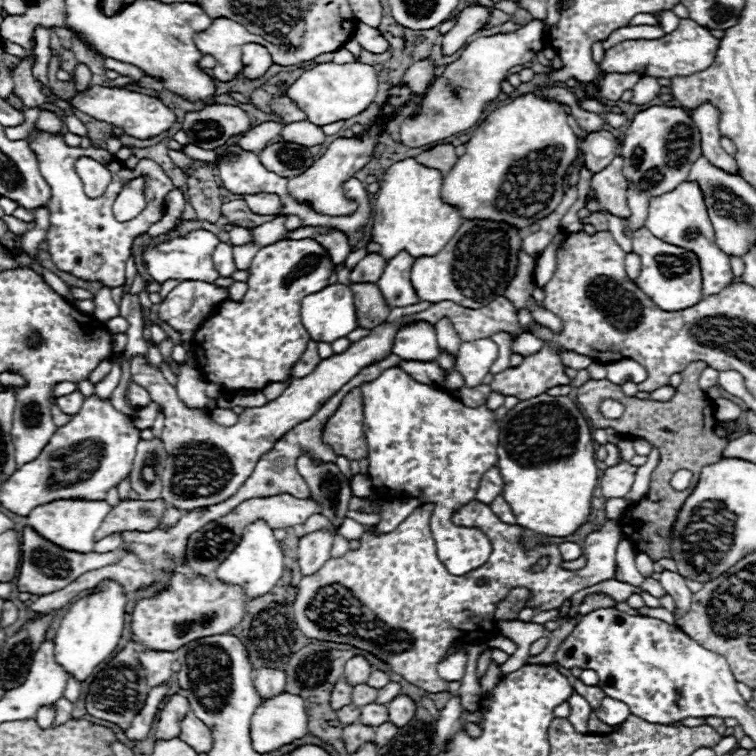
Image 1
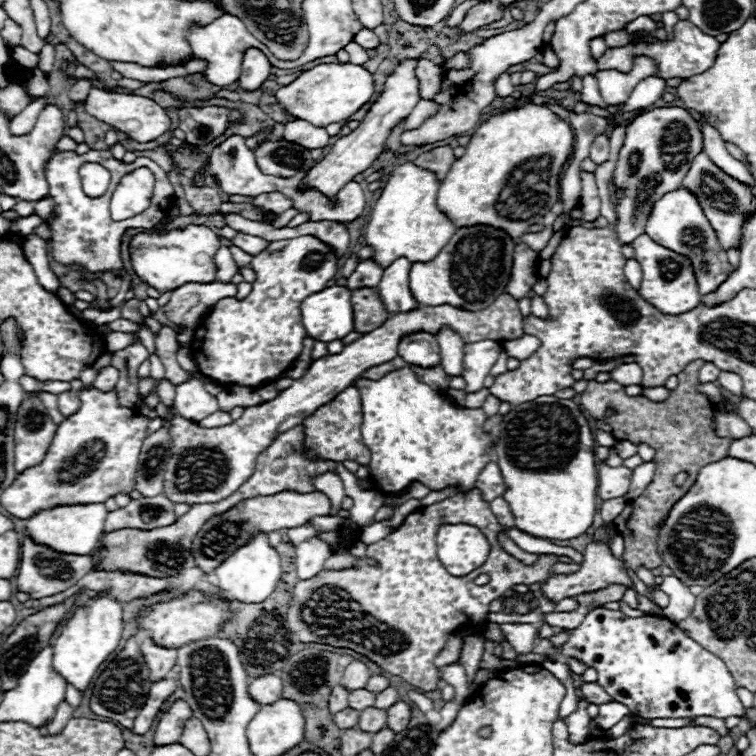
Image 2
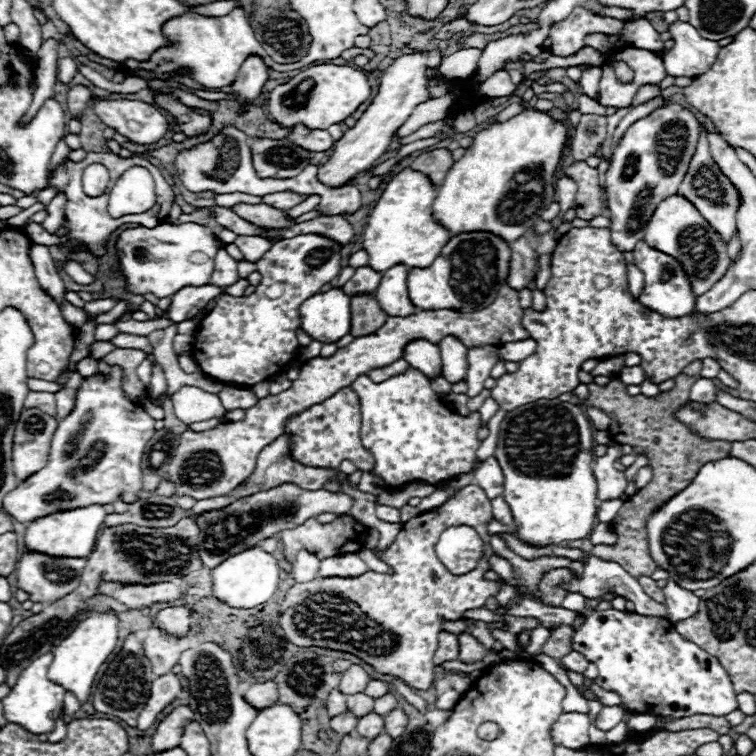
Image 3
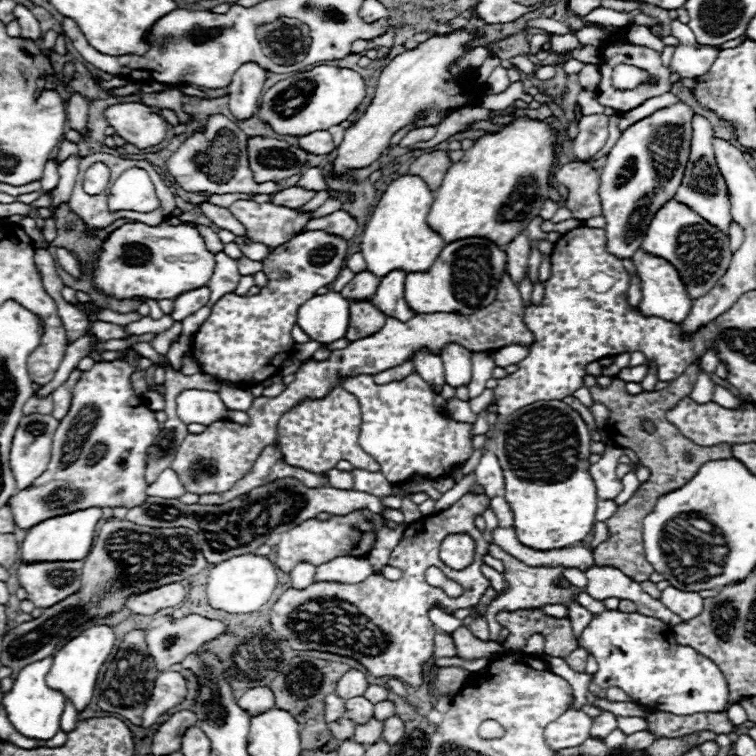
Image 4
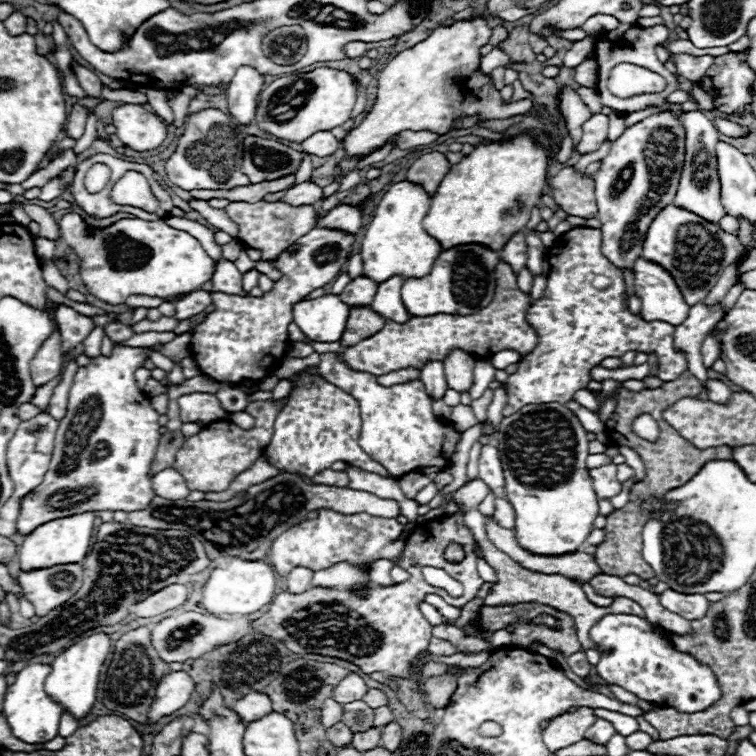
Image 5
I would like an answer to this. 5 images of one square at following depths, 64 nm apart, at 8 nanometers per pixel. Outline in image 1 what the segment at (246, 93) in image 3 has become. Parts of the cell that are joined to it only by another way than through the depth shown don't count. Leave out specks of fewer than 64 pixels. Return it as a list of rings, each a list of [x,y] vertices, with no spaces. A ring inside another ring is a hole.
[[[244,44],[242,46],[242,64],[244,64],[244,74],[248,78],[260,78],[272,66],[272,56],[260,44]]]

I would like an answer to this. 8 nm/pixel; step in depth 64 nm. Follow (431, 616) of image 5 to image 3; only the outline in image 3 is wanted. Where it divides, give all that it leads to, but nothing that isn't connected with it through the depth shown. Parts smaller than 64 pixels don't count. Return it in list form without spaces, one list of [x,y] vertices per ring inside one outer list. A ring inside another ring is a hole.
[[[464,619],[456,621],[443,620],[443,630],[455,635],[459,635],[464,631],[468,631],[468,626]]]

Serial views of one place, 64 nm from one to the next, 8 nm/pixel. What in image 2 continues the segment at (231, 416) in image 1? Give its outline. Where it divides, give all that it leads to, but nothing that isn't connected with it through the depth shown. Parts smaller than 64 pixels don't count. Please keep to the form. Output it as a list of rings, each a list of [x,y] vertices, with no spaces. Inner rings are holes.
[[[216,412],[216,414],[210,414],[208,418],[204,418],[202,422],[200,422],[202,426],[206,426],[206,428],[214,428],[214,426],[226,426],[226,424],[232,424],[232,418],[230,418],[230,414],[228,412]]]

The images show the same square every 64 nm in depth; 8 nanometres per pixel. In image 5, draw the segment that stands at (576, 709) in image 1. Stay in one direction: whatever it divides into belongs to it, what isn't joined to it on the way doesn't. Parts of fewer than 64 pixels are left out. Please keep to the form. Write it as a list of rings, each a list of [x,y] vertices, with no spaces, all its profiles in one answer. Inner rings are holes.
[[[580,706],[574,712],[564,712],[562,716],[554,718],[546,730],[544,730],[544,744],[548,750],[556,752],[560,748],[572,746],[580,740],[584,740],[586,730],[596,722],[596,716],[592,714],[592,708]]]

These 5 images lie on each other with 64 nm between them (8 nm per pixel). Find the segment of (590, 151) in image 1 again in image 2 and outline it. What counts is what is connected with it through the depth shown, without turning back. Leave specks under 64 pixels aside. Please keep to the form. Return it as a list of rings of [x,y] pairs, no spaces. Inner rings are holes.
[[[606,134],[596,136],[596,140],[590,146],[590,160],[596,164],[604,164],[610,158],[610,138]]]

